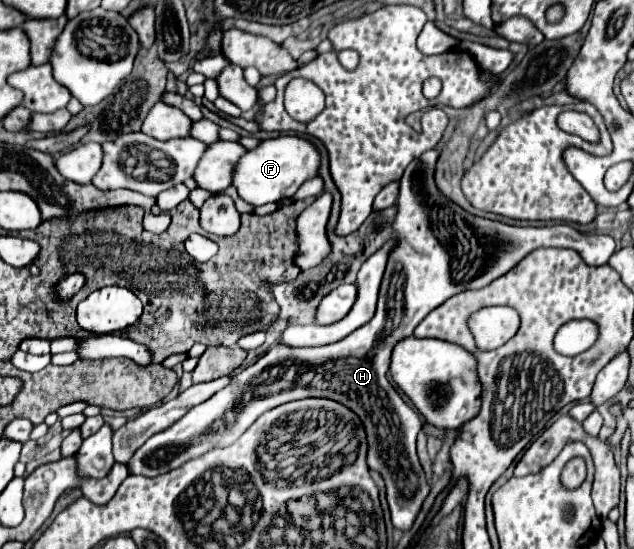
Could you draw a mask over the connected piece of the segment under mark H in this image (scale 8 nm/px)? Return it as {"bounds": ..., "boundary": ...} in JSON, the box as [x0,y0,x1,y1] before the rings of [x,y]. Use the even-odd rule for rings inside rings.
{"bounds":[128,152,616,532],"boundary":[[[424,152],[418,160],[408,164],[400,180],[398,220],[394,222],[394,232],[398,232],[400,244],[390,254],[372,320],[330,346],[270,348],[254,364],[240,370],[226,388],[218,390],[206,402],[194,406],[170,428],[148,438],[146,444],[140,446],[128,462],[130,474],[152,478],[180,468],[184,462],[198,458],[208,450],[230,446],[260,414],[272,410],[274,406],[300,398],[330,398],[348,406],[364,422],[370,444],[368,466],[378,470],[386,482],[392,524],[402,532],[412,528],[424,500],[430,494],[430,484],[426,482],[424,470],[416,456],[416,434],[422,428],[420,414],[410,408],[388,382],[388,368],[394,346],[408,338],[432,308],[440,306],[458,292],[488,286],[492,280],[512,270],[536,248],[572,248],[594,266],[609,260],[616,248],[612,236],[580,234],[568,224],[522,228],[470,214],[454,202],[446,200],[438,188],[434,188],[432,174],[436,158],[438,152]],[[446,246],[454,246],[454,272]],[[286,372],[294,374],[290,384],[282,390],[274,390],[274,382],[282,382]],[[304,374],[308,374],[306,382],[302,382]]]}

